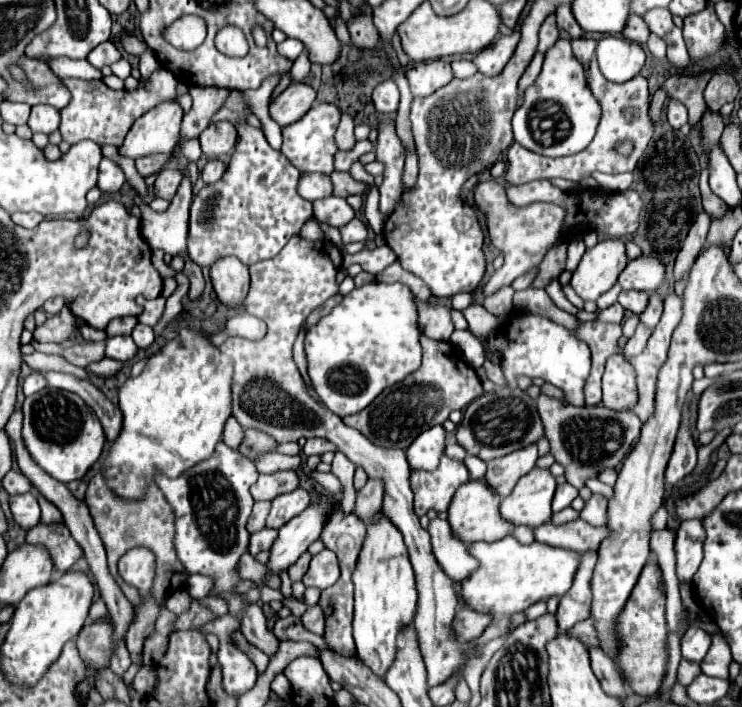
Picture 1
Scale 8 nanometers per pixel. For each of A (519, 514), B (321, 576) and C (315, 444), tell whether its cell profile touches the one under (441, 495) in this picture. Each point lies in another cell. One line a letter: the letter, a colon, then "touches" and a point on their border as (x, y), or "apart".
A: apart
B: apart
C: apart

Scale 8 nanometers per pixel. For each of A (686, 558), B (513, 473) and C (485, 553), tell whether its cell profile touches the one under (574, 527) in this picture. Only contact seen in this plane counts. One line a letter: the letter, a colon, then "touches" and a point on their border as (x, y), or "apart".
A: apart
B: apart
C: touches (558, 547)

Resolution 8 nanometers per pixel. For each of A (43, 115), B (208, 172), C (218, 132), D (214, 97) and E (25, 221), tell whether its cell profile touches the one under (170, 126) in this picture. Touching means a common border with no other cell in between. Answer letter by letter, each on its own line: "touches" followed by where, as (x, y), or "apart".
A: apart
B: apart
C: apart
D: touches (180, 127)
E: apart

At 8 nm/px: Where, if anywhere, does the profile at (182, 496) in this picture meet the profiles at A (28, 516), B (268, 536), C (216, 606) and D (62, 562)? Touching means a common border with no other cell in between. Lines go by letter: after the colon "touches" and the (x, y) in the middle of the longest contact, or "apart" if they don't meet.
A: apart
B: touches (248, 541)
C: touches (224, 598)
D: apart

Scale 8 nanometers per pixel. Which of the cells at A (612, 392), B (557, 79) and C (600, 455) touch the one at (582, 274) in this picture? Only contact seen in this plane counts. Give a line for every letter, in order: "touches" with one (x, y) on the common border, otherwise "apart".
A: apart
B: apart
C: apart

